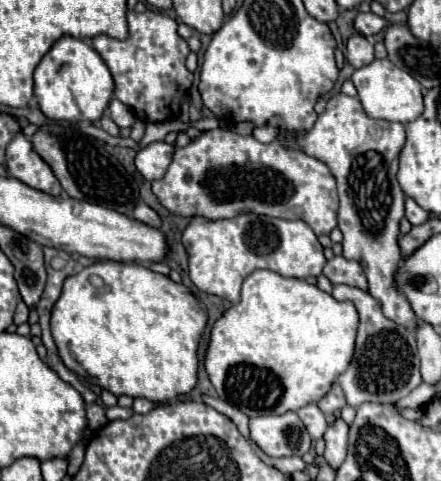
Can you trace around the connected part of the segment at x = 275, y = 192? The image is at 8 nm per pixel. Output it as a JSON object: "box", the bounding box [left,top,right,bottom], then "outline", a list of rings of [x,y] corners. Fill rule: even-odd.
{"box":[151,129,337,235],"outline":[[[211,129],[203,131],[197,139],[193,139],[185,147],[175,145],[173,161],[163,179],[151,183],[155,197],[159,203],[177,217],[203,217],[207,221],[229,219],[241,213],[257,213],[267,217],[281,217],[281,219],[301,219],[305,221],[315,235],[329,235],[337,227],[337,187],[335,177],[331,175],[329,167],[319,159],[307,155],[299,147],[289,149],[285,147],[287,137],[279,135],[271,143],[259,143],[253,135],[239,135],[229,129]]]}

